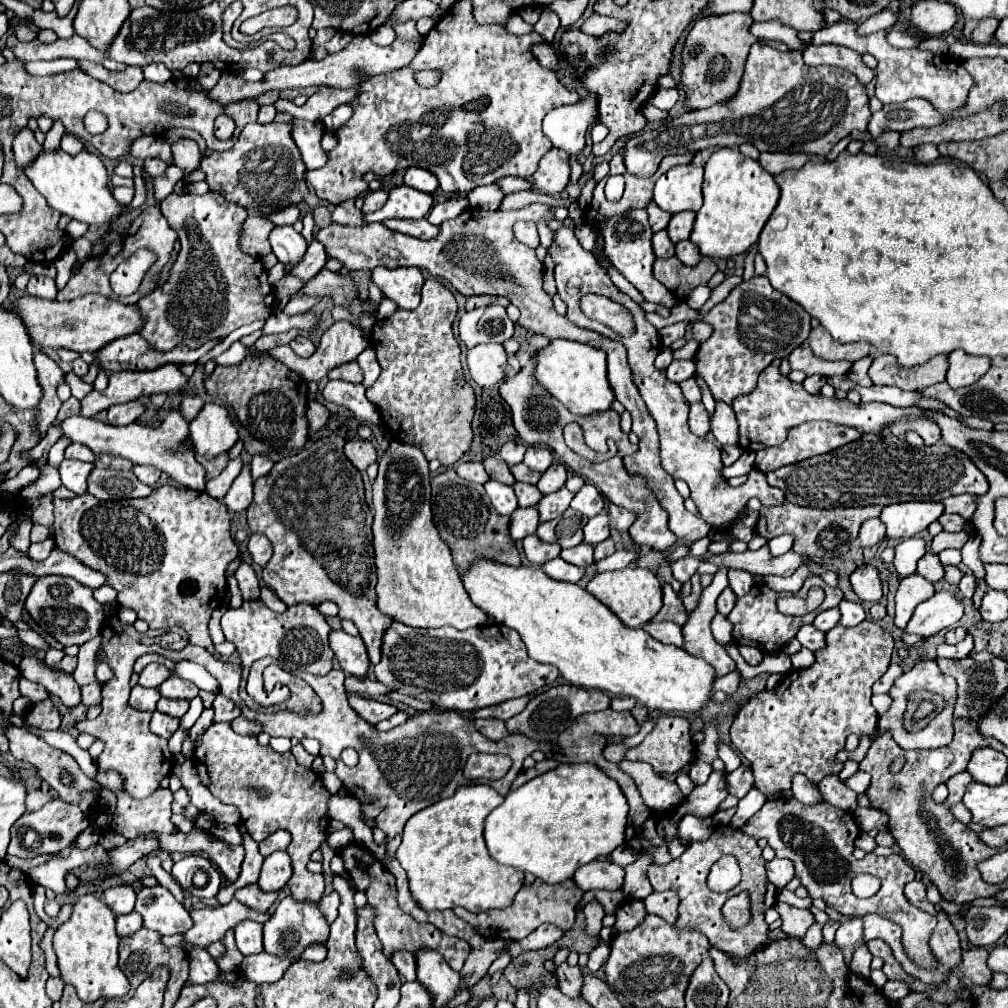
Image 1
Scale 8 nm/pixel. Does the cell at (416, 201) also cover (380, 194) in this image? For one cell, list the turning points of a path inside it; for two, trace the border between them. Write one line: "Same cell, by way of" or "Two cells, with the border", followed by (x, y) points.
Two cells, with the border (364, 214), (374, 213), (375, 211), (378, 211), (379, 209), (381, 209), (381, 207), (383, 207), (388, 197), (388, 189)

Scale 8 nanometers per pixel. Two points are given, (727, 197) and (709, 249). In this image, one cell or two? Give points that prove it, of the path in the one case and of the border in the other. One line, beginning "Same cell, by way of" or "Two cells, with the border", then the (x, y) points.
Same cell, by way of (727, 223)

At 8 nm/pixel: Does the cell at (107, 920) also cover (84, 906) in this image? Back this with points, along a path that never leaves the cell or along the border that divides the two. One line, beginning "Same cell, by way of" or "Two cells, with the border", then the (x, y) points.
Same cell, by way of (95, 911)

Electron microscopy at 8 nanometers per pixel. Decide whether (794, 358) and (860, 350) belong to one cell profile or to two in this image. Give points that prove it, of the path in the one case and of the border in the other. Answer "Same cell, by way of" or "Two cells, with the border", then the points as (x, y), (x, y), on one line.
Two cells, with the border (806, 342), (808, 342), (809, 347), (812, 349), (812, 352), (819, 359), (824, 359), (825, 361), (850, 361), (852, 364)

